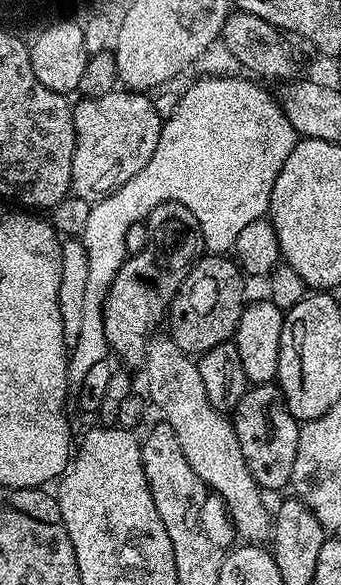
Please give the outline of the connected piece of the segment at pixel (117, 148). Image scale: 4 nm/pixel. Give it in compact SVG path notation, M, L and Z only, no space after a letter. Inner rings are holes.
M116 89L105 97L80 98L78 102L73 107L75 148L70 194L99 203L149 165L165 120L157 113L150 94L130 89Z

